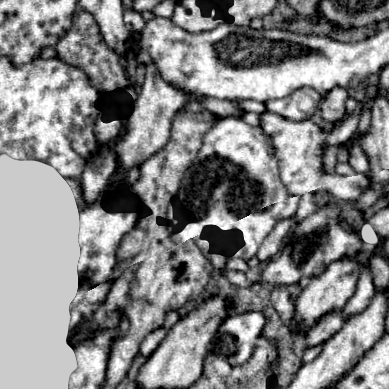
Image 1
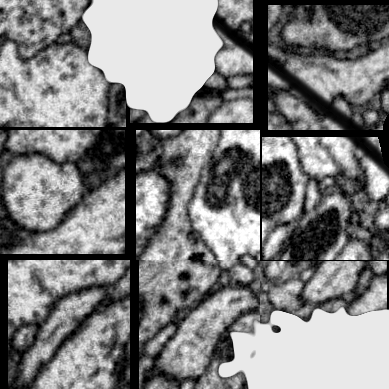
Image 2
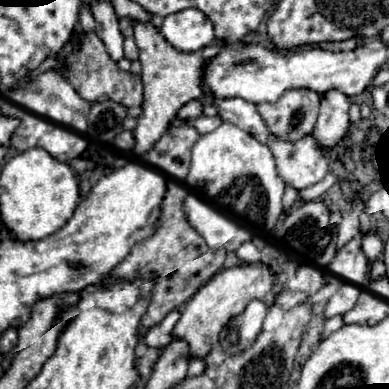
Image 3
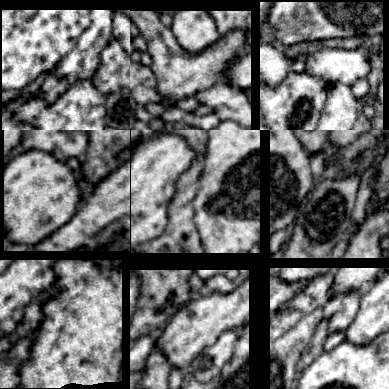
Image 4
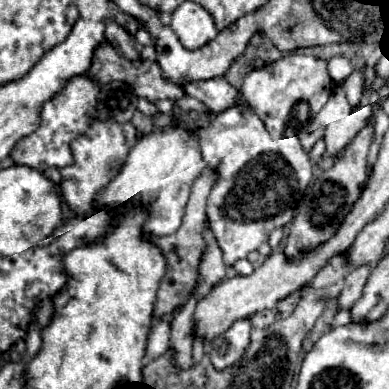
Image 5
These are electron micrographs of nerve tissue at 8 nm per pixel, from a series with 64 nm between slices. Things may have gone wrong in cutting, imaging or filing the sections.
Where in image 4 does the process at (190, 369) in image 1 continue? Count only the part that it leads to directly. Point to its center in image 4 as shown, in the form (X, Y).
(196, 326)

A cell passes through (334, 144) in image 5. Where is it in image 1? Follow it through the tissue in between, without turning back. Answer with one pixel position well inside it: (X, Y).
(333, 108)

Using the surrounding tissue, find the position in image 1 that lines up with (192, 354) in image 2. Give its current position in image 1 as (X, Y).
(188, 354)

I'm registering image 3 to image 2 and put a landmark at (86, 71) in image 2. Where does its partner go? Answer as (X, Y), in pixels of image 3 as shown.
(67, 97)

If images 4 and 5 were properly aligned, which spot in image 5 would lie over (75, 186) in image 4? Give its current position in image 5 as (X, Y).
(61, 200)

